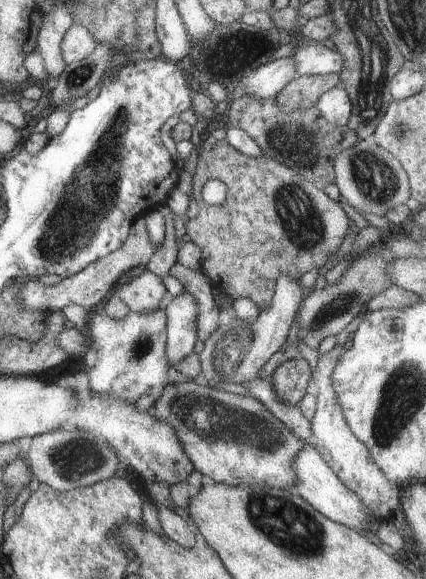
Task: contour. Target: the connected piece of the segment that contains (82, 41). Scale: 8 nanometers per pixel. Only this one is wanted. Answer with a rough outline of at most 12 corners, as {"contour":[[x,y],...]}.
{"contour":[[73,22],[62,44],[65,64],[80,62],[98,46],[90,30]]}

